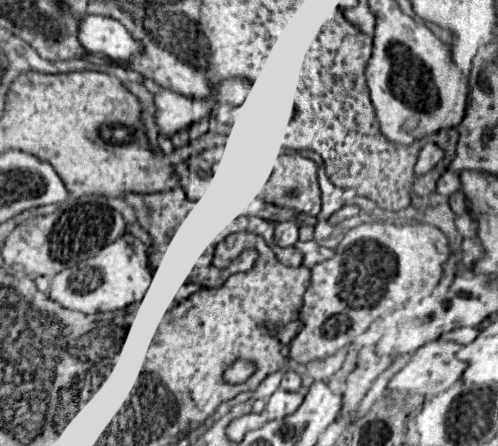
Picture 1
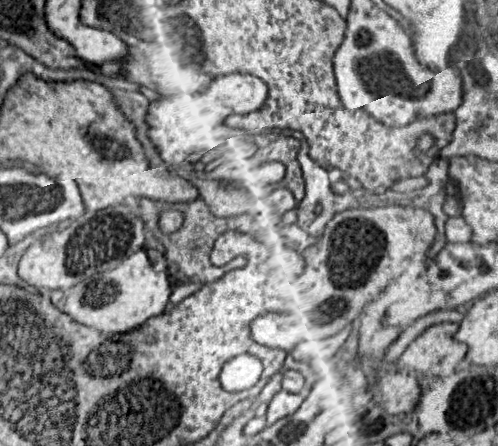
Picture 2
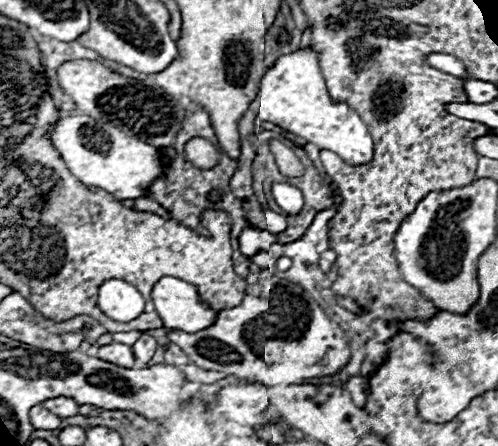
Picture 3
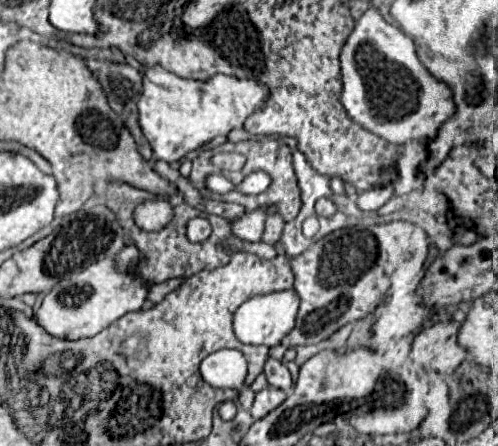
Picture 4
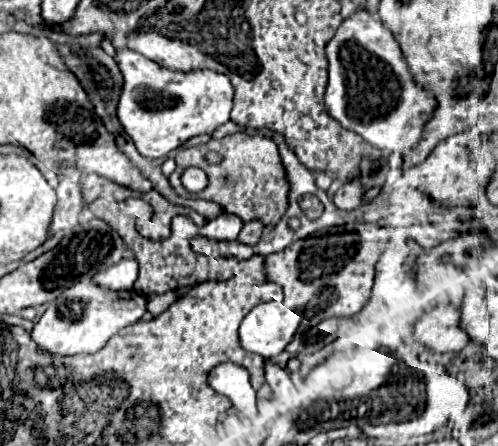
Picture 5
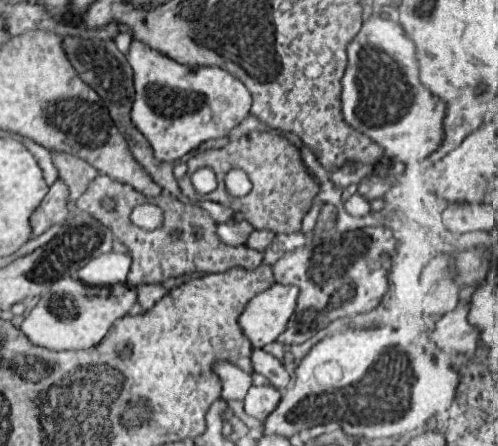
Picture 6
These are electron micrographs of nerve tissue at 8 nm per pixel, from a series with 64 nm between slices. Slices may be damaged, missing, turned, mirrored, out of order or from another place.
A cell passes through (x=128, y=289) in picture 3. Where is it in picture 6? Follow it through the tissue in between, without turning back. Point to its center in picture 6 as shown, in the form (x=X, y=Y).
(x=236, y=384)

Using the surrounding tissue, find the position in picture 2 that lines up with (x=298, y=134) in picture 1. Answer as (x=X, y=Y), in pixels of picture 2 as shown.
(x=263, y=118)

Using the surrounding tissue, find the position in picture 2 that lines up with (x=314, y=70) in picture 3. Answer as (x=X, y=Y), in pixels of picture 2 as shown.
(x=169, y=95)

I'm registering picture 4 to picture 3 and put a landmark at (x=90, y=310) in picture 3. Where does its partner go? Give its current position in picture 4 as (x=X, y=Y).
(x=217, y=397)

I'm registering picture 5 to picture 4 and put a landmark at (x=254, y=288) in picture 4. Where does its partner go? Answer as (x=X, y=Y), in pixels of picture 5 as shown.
(x=259, y=298)

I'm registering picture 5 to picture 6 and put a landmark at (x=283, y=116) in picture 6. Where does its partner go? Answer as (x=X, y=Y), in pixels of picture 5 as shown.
(x=267, y=113)

